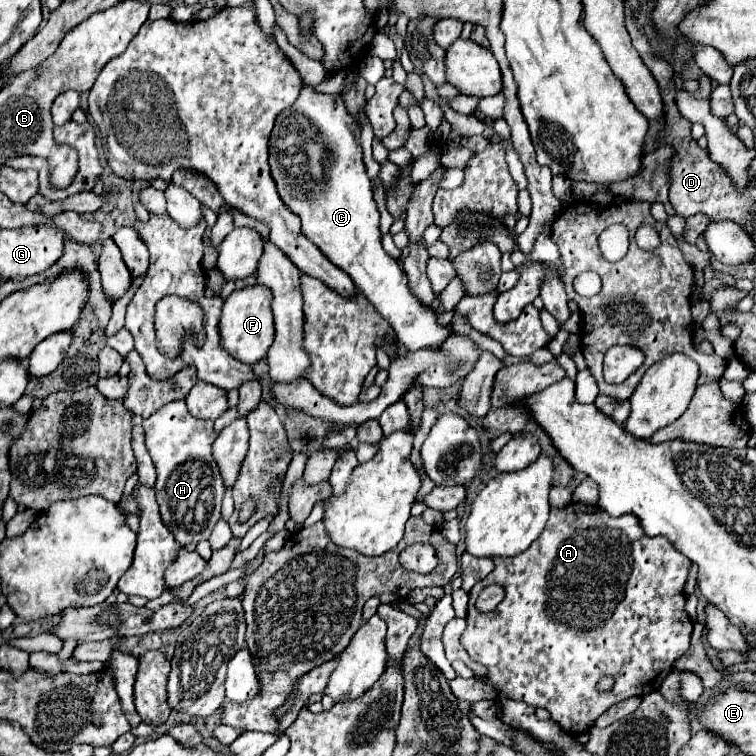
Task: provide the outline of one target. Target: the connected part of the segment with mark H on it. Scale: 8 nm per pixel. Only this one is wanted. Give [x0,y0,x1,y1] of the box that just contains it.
[143,400,225,546]

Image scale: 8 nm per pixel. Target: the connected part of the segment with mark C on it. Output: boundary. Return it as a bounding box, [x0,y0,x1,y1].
[269,84,449,350]

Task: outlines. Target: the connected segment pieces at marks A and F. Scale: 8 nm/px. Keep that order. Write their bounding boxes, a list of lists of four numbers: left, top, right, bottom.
[[461,504,691,734],[219,286,275,366]]

